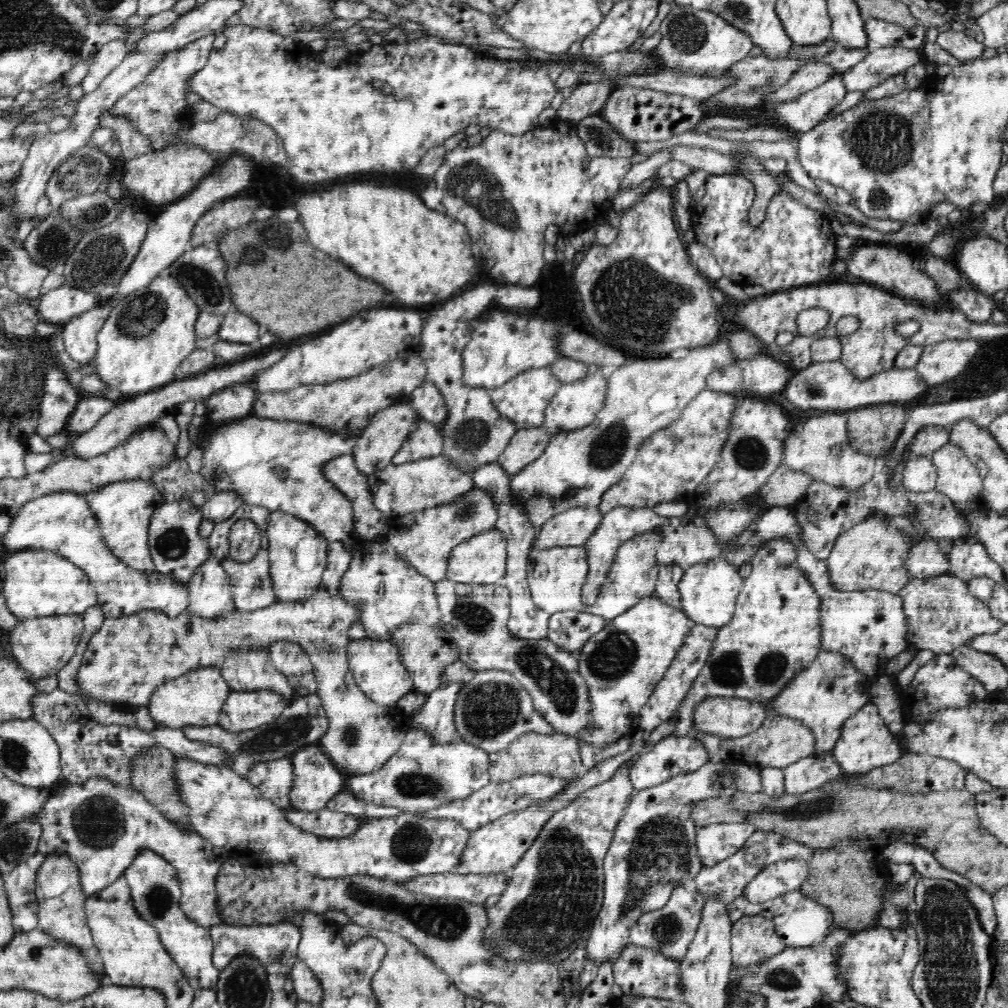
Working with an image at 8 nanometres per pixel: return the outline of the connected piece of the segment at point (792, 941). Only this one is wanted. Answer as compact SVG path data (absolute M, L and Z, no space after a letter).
M800 890L784 893L766 903L750 903L745 896L740 896L734 900L734 903L727 906L727 910L732 925L743 917L757 915L772 921L775 932L781 937L786 947L805 948L820 944L836 930L830 909L804 896Z

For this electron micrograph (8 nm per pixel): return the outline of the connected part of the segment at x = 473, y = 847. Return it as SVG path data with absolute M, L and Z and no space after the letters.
M646 738L640 740L640 742L634 742L634 744L630 743L628 750L594 764L590 770L586 770L586 774L580 774L577 778L570 779L568 786L558 796L550 798L548 802L542 802L542 804L536 804L536 806L530 806L530 808L524 808L524 810L508 812L508 814L493 820L490 824L482 826L468 837L466 846L461 852L460 862L454 868L454 872L458 874L498 874L498 872L512 871L516 863L534 842L544 824L550 820L550 817L556 811L564 808L581 792L586 792L589 788L610 780L622 766L626 766L628 760L636 758L638 754L641 755L645 751Z

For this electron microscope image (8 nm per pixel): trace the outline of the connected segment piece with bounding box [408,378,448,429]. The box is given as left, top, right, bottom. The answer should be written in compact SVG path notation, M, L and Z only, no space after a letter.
M428 378L411 392L408 403L420 418L426 419L439 429L444 426L448 416L447 406L439 388Z

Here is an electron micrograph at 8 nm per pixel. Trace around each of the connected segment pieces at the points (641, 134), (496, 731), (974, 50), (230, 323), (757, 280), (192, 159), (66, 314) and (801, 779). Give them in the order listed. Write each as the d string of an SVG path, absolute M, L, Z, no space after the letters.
M632 86L613 91L604 104L603 110L598 114L608 121L622 137L632 143L668 140L672 136L692 130L707 116L700 102L692 98Z
M488 669L475 671L472 680L465 682L456 697L455 727L464 742L485 750L489 755L508 748L526 733L554 734L554 727L536 713L532 697L506 671Z
M953 29L938 34L936 42L961 61L981 58L985 49L983 43L978 42L974 35L956 32Z
M228 312L217 332L219 340L252 345L258 338L258 324L240 312Z
M740 174L706 175L706 192L697 201L690 213L695 240L705 244L714 253L723 276L730 278L742 287L764 286L768 292L786 291L796 287L820 284L826 276L830 276L832 266L837 260L837 235L832 229L832 220L819 210L792 198L786 192L780 192L770 198L766 206L765 219L760 225L753 226L748 222L748 210L752 208L755 188L753 184Z
M176 144L161 151L150 151L134 159L122 161L121 183L128 196L140 196L152 204L169 204L176 198L180 200L182 194L190 192L218 163L218 159L210 156L207 150L193 144Z
M63 284L39 296L38 315L40 320L61 326L82 312L101 306L103 297Z
M816 750L810 756L783 768L784 790L790 795L801 795L824 786L846 774L838 765L832 751Z

